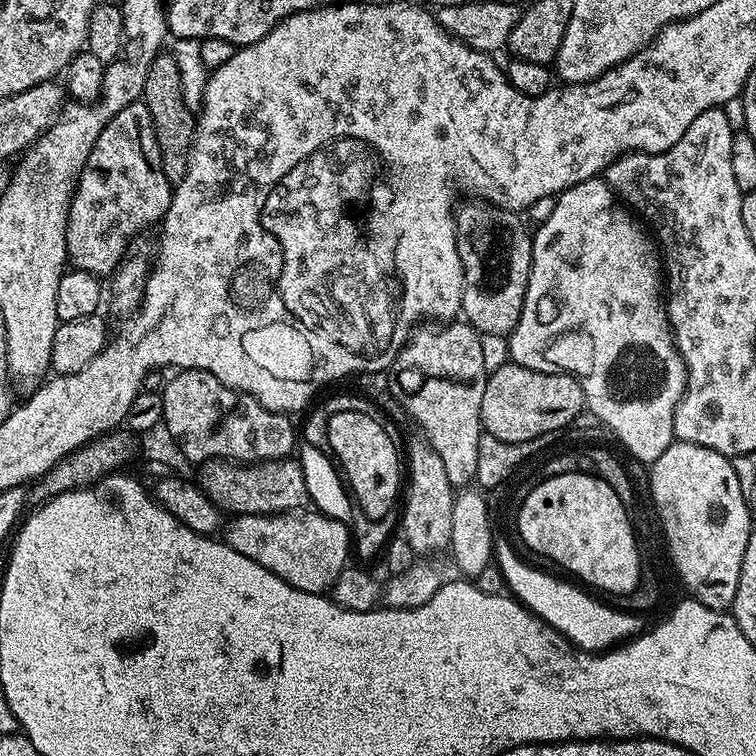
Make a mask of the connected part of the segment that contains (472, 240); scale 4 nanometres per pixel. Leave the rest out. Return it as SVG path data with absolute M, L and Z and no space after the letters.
M480 203L464 204L454 212L458 258L464 275L460 306L463 319L477 332L504 338L518 326L522 314L532 269L532 236L529 225L520 221L515 211Z

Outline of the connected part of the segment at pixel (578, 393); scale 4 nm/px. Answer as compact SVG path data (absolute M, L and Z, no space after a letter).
M505 362L501 368L491 369L486 394L482 394L480 423L485 433L494 435L502 442L539 441L540 436L572 426L585 408L584 391L575 376L566 372L539 372Z

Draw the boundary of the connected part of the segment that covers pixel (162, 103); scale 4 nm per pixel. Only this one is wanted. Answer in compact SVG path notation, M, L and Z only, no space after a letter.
M161 51L146 70L146 86L142 102L150 110L154 134L158 138L158 150L162 154L162 170L173 186L186 178L188 155L192 153L192 140L196 137L197 113L186 106L182 98L182 78L178 74L178 62L171 51Z

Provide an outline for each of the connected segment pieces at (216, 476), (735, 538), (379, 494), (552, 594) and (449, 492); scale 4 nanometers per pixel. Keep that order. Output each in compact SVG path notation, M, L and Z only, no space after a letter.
M296 458L266 460L254 465L239 464L231 460L206 460L199 465L198 472L201 490L224 514L270 516L296 512L309 503L305 479Z
M676 440L666 450L662 450L662 458L658 458L650 466L652 472L648 476L648 484L652 487L652 500L656 503L656 512L660 515L660 524L664 527L664 540L668 543L668 552L672 555L672 564L680 575L682 583L688 587L687 595L693 600L702 602L702 606L710 606L710 610L723 612L731 609L734 598L738 594L738 582L742 574L742 558L746 554L746 542L750 542L750 534L754 530L754 513L748 508L746 498L742 494L742 486L738 482L738 474L734 470L732 460L727 456L718 454L714 450L706 450L706 446L694 446L690 442Z
M344 412L344 416L330 420L328 447L354 497L355 507L359 511L361 508L367 519L385 519L395 504L397 507L402 492L401 485L400 488L396 485L396 463L401 459L402 452L392 452L388 436L384 436L384 432L380 432L368 416L352 416L352 412Z
M500 535L495 537L493 553L494 562L502 570L505 587L511 595L533 615L567 637L569 643L575 647L583 651L601 652L622 641L633 639L643 631L641 615L624 611L613 605L610 607L602 604L588 596L590 594L585 589L582 591L576 588L578 586L575 583L567 579L560 580L542 570L526 565L514 552L511 544Z
M415 435L408 440L408 450L406 446L408 488L406 484L406 495L402 500L402 508L404 504L404 529L402 529L402 535L406 542L410 542L410 546L417 554L440 554L440 551L445 551L448 548L450 542L450 514L454 511L454 502L452 501L454 485L450 482L450 478L446 478L446 466L442 466L442 458L438 458L438 454L429 446L423 435Z

